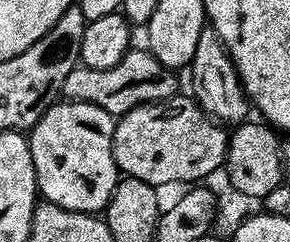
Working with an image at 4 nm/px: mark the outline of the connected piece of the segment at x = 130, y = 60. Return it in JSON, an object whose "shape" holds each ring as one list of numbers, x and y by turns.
{"shape":[[134,47,126,52,110,68,104,68,103,70,95,70,84,66,73,68,63,82,64,95,71,100,85,100,88,104,105,108,110,114,116,113,122,107,121,95,124,94,125,88,133,88,136,84,145,84,146,90,153,95,150,96,153,98,169,98,165,96,175,95,177,80,173,76,176,75,166,65,161,64,152,52,144,47,141,47,142,49,136,48]]}

